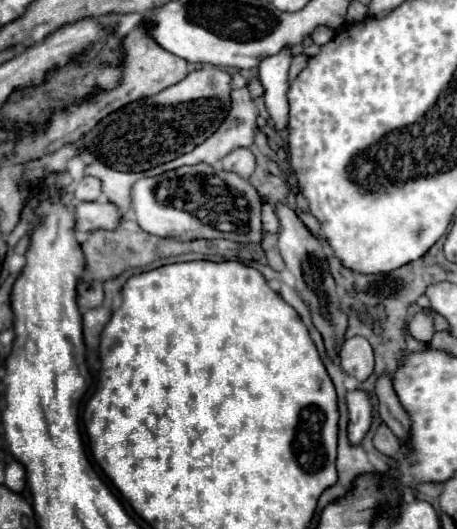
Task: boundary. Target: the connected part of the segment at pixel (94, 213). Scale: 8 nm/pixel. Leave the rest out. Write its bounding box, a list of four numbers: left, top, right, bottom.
[74,201,122,231]

